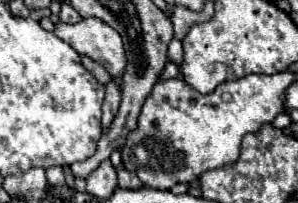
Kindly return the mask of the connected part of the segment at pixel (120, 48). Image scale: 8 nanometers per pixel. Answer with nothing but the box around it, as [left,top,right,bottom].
[54,17,126,79]

